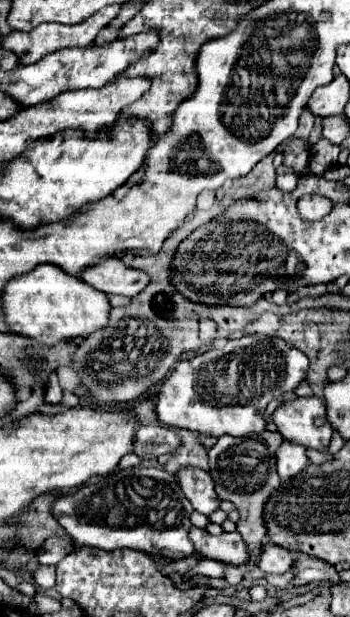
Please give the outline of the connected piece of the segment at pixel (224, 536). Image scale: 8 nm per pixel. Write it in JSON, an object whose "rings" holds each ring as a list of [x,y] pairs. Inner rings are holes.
{"rings":[[[192,527],[190,541],[194,541],[194,553],[200,559],[214,559],[226,565],[242,565],[248,559],[246,543],[242,541],[240,533],[220,533],[218,537],[206,533],[204,529]]]}

